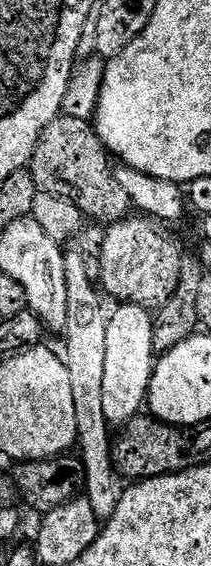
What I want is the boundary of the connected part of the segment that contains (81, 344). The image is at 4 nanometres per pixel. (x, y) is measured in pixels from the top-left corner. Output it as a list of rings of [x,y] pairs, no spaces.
[[[76,249],[68,250],[63,256],[63,264],[67,316],[61,338],[63,347],[67,350],[65,362],[69,369],[69,386],[73,389],[73,409],[77,409],[77,451],[84,465],[85,498],[91,503],[91,513],[96,519],[106,521],[113,517],[125,490],[123,476],[117,474],[111,464],[113,435],[107,432],[109,424],[101,405],[101,381],[105,379],[105,333],[109,311],[108,308],[103,308],[104,296],[97,290],[96,284],[85,277],[81,254]]]

